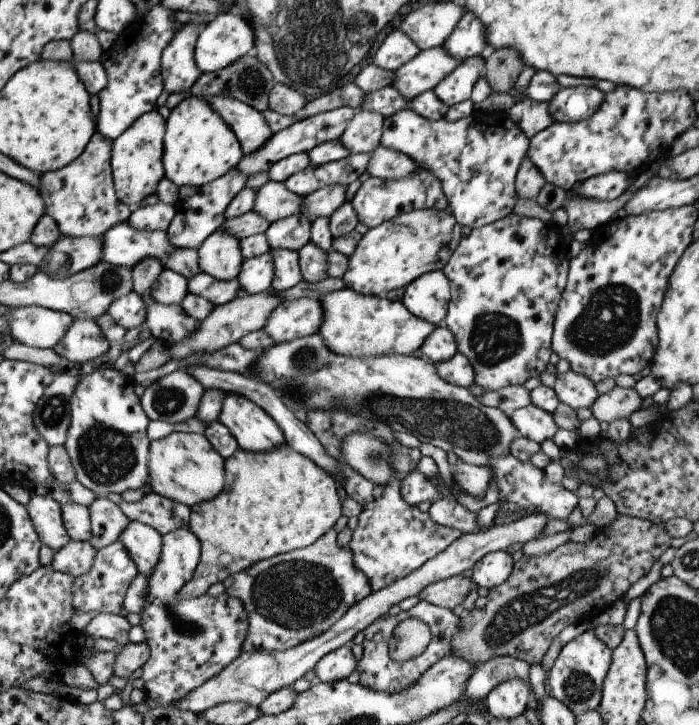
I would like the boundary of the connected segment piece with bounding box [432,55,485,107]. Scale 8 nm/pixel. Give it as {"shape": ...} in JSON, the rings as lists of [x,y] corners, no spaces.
{"shape":[[[479,55],[477,57],[469,57],[464,61],[461,61],[453,72],[450,72],[445,78],[442,78],[433,88],[433,94],[448,107],[457,104],[458,102],[469,99],[469,93],[471,92],[471,88],[473,88],[473,84],[475,84],[475,80],[479,78],[479,76],[483,75],[483,64],[484,64],[485,55]]]}

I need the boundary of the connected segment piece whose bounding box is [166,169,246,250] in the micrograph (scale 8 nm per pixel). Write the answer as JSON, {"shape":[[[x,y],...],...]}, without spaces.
{"shape":[[[235,169],[228,170],[223,176],[197,188],[193,196],[178,201],[169,226],[166,228],[168,239],[175,248],[197,250],[199,245],[216,228],[222,226],[228,202],[244,187],[245,177]]]}

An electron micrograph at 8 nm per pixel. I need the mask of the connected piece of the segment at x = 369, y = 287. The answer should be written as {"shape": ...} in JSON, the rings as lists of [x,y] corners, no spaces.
{"shape":[[[415,209],[401,213],[391,220],[383,221],[376,227],[370,227],[362,234],[353,254],[348,256],[347,268],[341,279],[345,283],[345,288],[354,290],[356,293],[384,298],[389,290],[405,288],[412,280],[426,272],[442,270],[455,248],[457,248],[461,237],[460,224],[447,210]]]}

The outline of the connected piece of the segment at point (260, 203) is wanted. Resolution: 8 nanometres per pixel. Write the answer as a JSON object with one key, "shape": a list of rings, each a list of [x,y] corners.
{"shape":[[[267,181],[256,190],[251,211],[272,223],[291,215],[299,215],[303,210],[299,195],[289,192],[282,182]]]}

